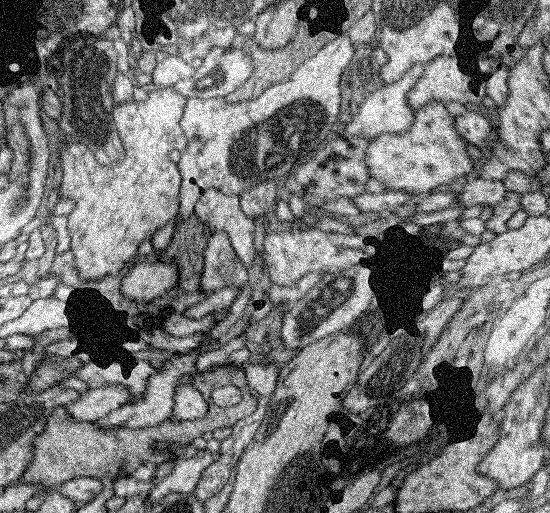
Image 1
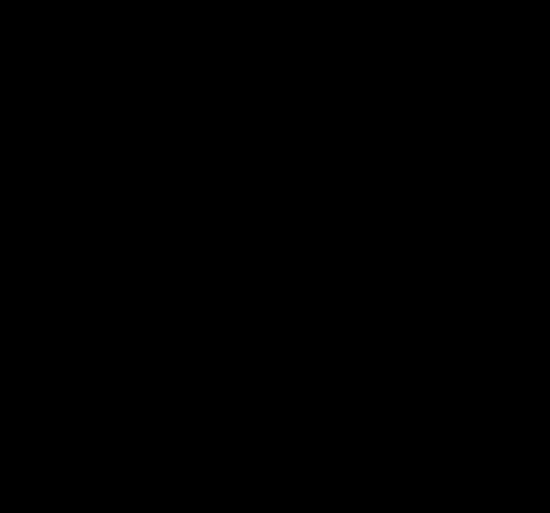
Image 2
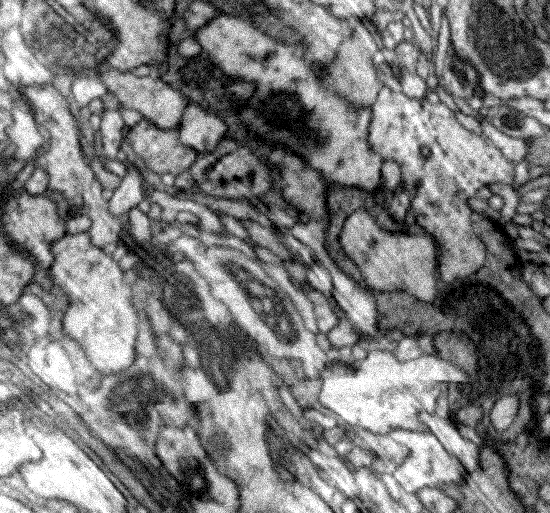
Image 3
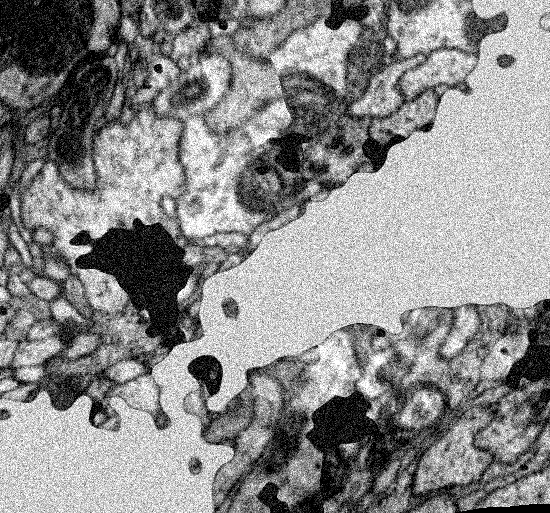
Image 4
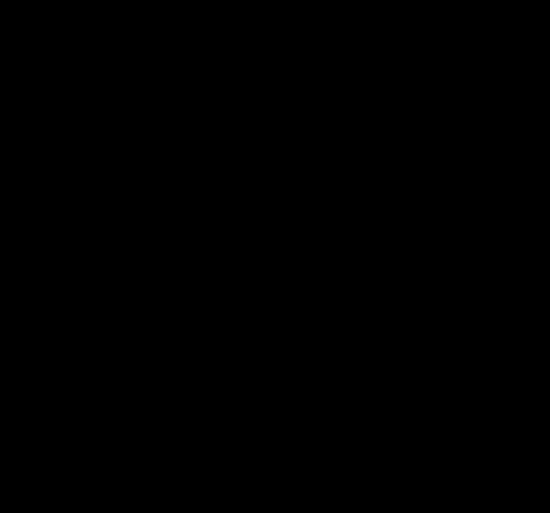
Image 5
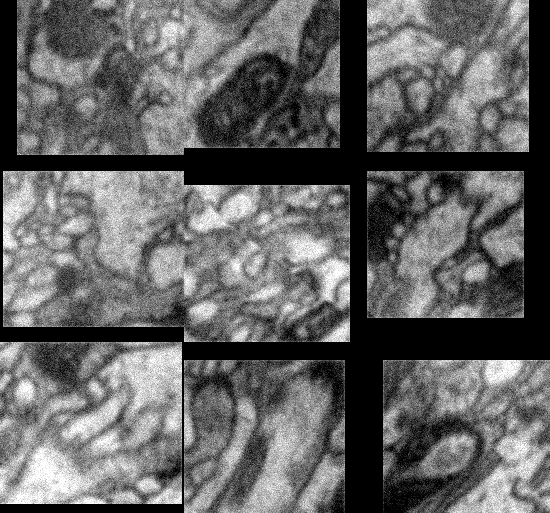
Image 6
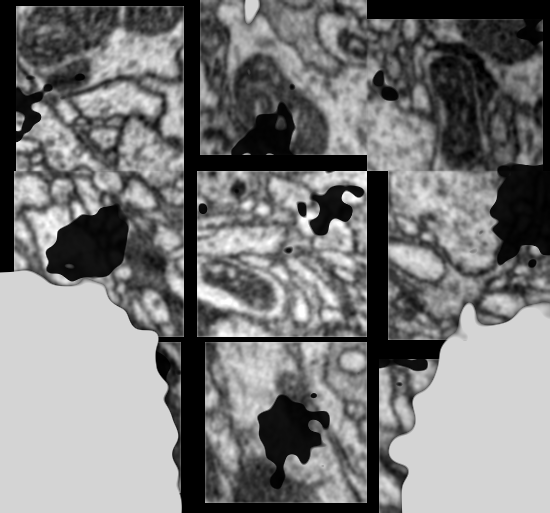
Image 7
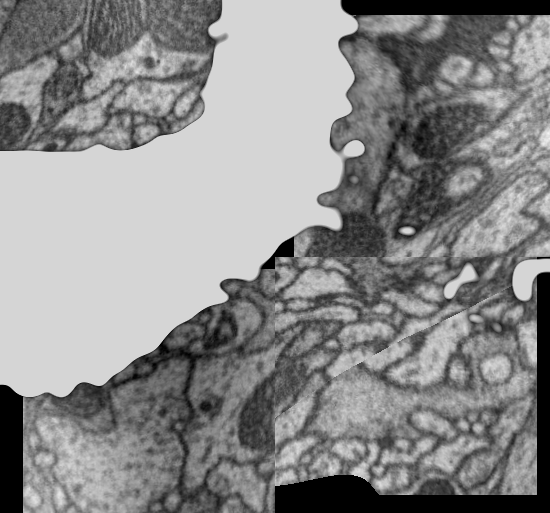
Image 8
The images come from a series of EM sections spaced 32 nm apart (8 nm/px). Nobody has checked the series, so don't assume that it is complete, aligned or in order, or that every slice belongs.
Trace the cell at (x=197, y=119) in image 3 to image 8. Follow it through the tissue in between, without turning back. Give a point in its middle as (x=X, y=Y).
(x=86, y=117)

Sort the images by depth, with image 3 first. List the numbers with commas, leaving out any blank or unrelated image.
3, 6, 4, 7, 1, 8

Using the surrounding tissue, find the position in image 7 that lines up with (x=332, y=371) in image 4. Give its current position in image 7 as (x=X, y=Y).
(x=241, y=376)

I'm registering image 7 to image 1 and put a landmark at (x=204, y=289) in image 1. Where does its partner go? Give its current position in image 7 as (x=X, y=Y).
(x=357, y=254)

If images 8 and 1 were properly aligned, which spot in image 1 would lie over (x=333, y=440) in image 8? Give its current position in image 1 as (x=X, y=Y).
(x=62, y=481)

